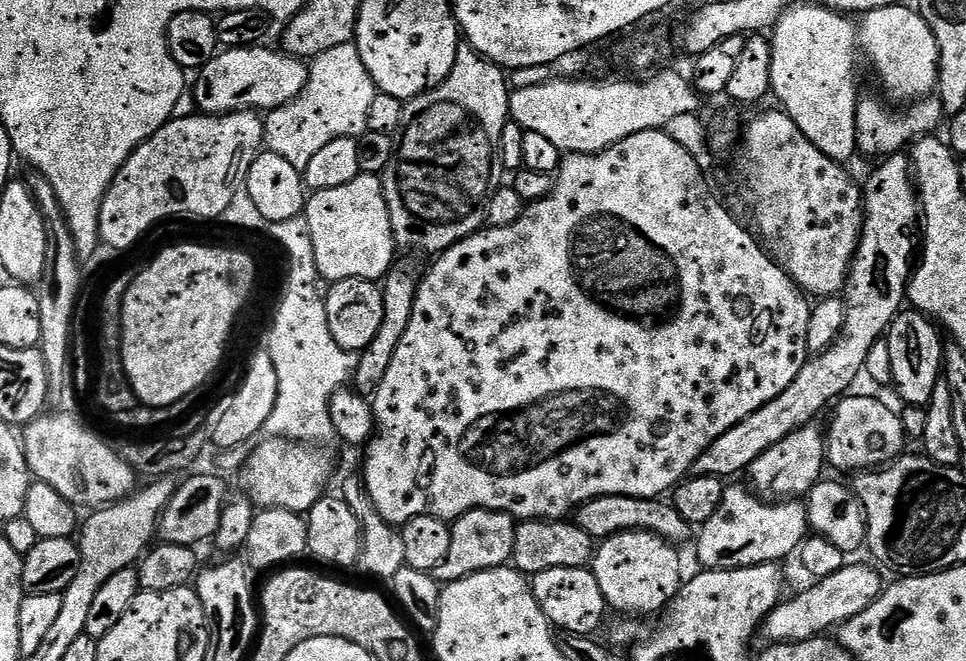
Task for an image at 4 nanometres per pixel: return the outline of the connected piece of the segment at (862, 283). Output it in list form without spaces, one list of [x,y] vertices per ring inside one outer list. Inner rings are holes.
[[[907,155],[889,156],[881,159],[877,164],[880,165],[869,174],[868,181],[863,181],[862,184],[864,225],[860,231],[860,244],[856,248],[856,254],[852,258],[852,267],[848,269],[848,278],[844,281],[842,289],[844,302],[842,330],[837,334],[836,340],[831,346],[808,358],[812,360],[805,359],[801,363],[794,382],[790,382],[790,386],[786,386],[786,390],[782,390],[782,394],[778,394],[778,398],[766,402],[766,406],[762,406],[758,410],[754,410],[754,414],[742,418],[742,422],[730,426],[730,430],[726,430],[726,434],[714,438],[714,442],[710,442],[710,446],[706,446],[703,454],[692,464],[691,471],[695,475],[729,478],[728,476],[738,475],[743,468],[744,471],[751,469],[752,463],[766,450],[770,450],[770,446],[784,440],[794,430],[811,423],[812,416],[822,408],[827,409],[833,402],[839,401],[851,389],[848,387],[855,382],[856,375],[864,372],[864,363],[874,342],[887,333],[890,322],[896,317],[896,313],[901,311],[906,300],[908,281],[914,271],[914,261],[917,259],[918,249],[922,244],[920,197],[914,187],[914,173]]]

